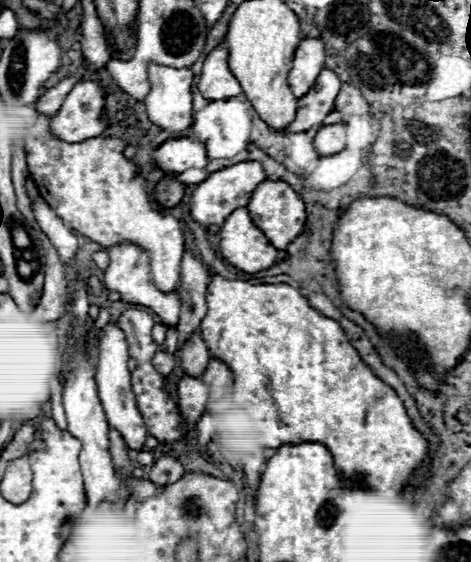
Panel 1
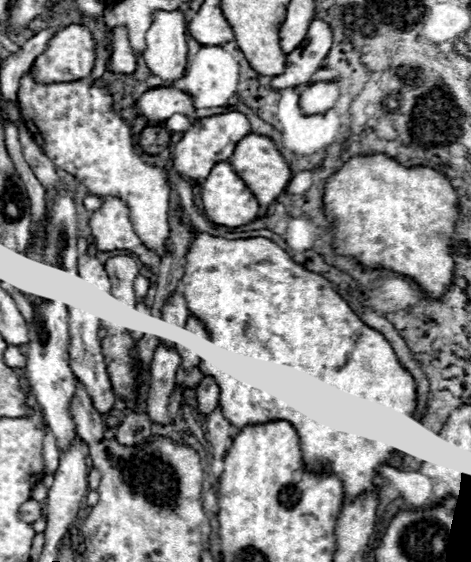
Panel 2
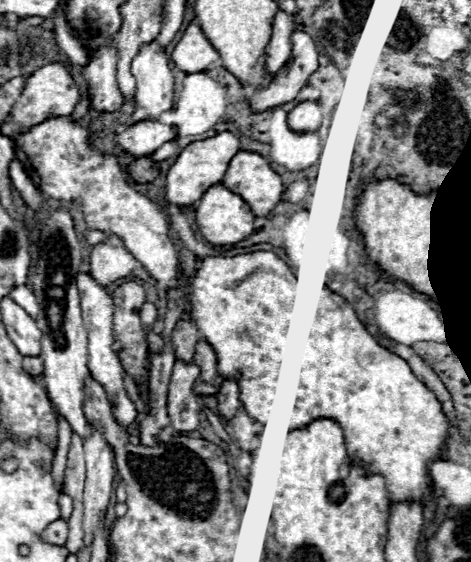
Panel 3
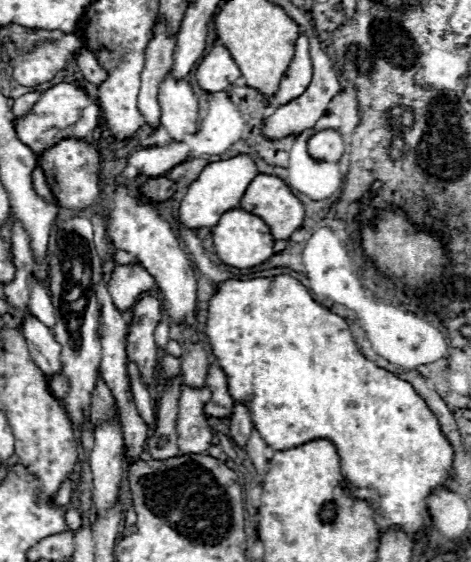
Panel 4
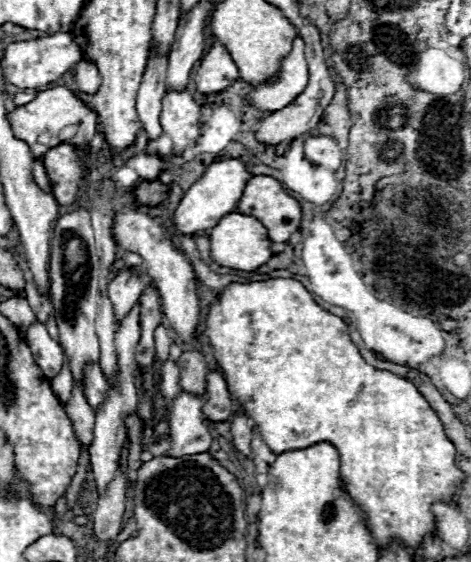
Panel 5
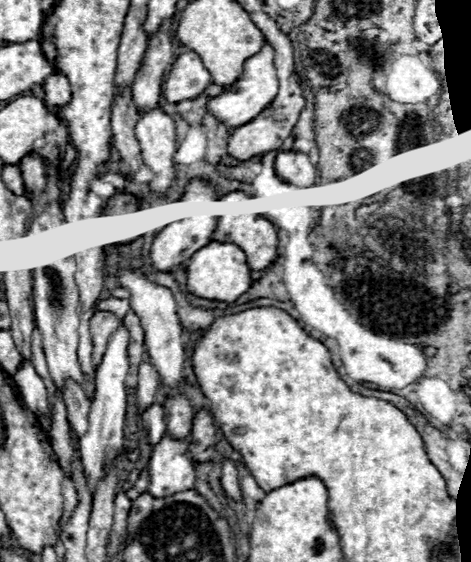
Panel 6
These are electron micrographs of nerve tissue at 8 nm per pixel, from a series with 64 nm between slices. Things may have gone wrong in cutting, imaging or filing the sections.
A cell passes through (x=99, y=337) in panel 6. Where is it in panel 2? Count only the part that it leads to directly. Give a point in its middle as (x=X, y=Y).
(x=112, y=227)

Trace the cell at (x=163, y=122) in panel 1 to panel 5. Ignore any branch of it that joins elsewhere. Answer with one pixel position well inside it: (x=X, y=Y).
(x=180, y=115)

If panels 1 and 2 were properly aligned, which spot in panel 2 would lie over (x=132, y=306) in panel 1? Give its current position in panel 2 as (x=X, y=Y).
(x=115, y=251)

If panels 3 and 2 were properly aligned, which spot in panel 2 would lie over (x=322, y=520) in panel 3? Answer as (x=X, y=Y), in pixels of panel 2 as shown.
(x=271, y=527)

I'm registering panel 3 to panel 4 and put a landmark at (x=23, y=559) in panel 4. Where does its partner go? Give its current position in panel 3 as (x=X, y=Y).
(x=20, y=548)

